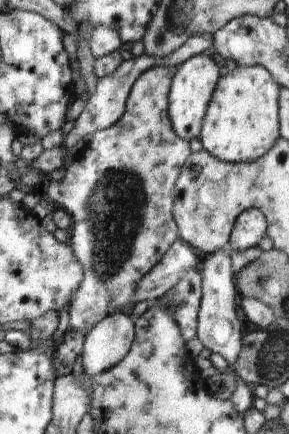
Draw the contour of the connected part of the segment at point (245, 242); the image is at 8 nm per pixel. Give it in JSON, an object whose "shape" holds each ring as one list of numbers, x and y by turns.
{"shape":[[255,209,245,210,235,222,227,247,236,252,244,252,258,242,267,234,267,217,263,211]]}

